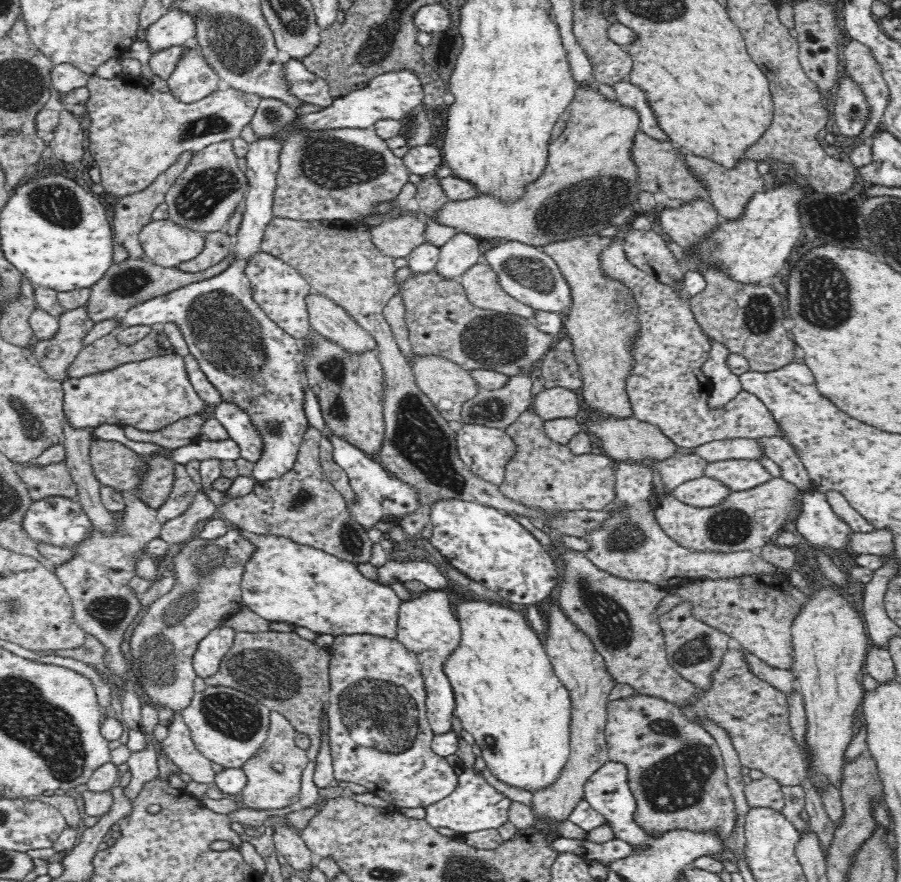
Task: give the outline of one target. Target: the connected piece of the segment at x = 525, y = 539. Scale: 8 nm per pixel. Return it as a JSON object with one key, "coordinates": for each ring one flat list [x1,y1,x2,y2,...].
{"coordinates":[[442,498,430,504,428,515,433,528,429,539,436,551,439,551,455,569,506,601,525,605,539,600,544,602,546,596,557,588,560,580,559,571,556,570,552,556,526,527,510,515,506,515,506,512,476,502]]}

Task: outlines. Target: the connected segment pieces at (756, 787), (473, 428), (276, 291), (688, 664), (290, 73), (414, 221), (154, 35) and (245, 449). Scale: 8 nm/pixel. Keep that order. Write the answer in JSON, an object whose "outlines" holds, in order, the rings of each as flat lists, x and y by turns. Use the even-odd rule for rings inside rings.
{"outlines":[[[763,777,744,785,744,797,750,808,766,807,779,813,784,806,782,785,774,778]],[[463,424,456,431,456,448,462,462,482,480,499,485,504,480,504,468,516,445,499,428,483,424]],[[260,251,245,266,245,273,251,284,254,301,282,330,302,342,310,334,306,294,313,291,308,281,284,261]],[[684,601,674,606,667,614,662,614,658,623,664,637,669,664,675,671,678,671,679,675,682,675,682,678,695,685,699,690,710,689,710,674,720,664,722,653,728,649,730,637,693,618,690,603]],[[290,58,283,66,283,78,289,92,307,106,327,108,333,104,329,85,314,72,306,69,302,58]],[[413,212,400,218,382,221,378,225,368,226,372,243,384,255,404,258,422,242,425,242,424,219,419,219]],[[170,8,154,24,145,30,145,40,150,54,191,43,196,34,194,17,178,9]],[[224,401,214,406,213,414,227,430,229,438,238,444,240,456,255,463,262,454,262,437,254,425,250,425,248,414,234,403]]]}

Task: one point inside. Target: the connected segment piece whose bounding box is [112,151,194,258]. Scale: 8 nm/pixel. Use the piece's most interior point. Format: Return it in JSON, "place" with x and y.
{"place":[133,211]}

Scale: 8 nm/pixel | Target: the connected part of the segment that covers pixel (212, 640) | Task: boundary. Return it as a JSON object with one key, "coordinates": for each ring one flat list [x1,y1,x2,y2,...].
{"coordinates":[[216,627,206,635,206,638,202,638,192,656,196,676,206,680,216,674,221,658,234,642,235,633,230,627]]}

